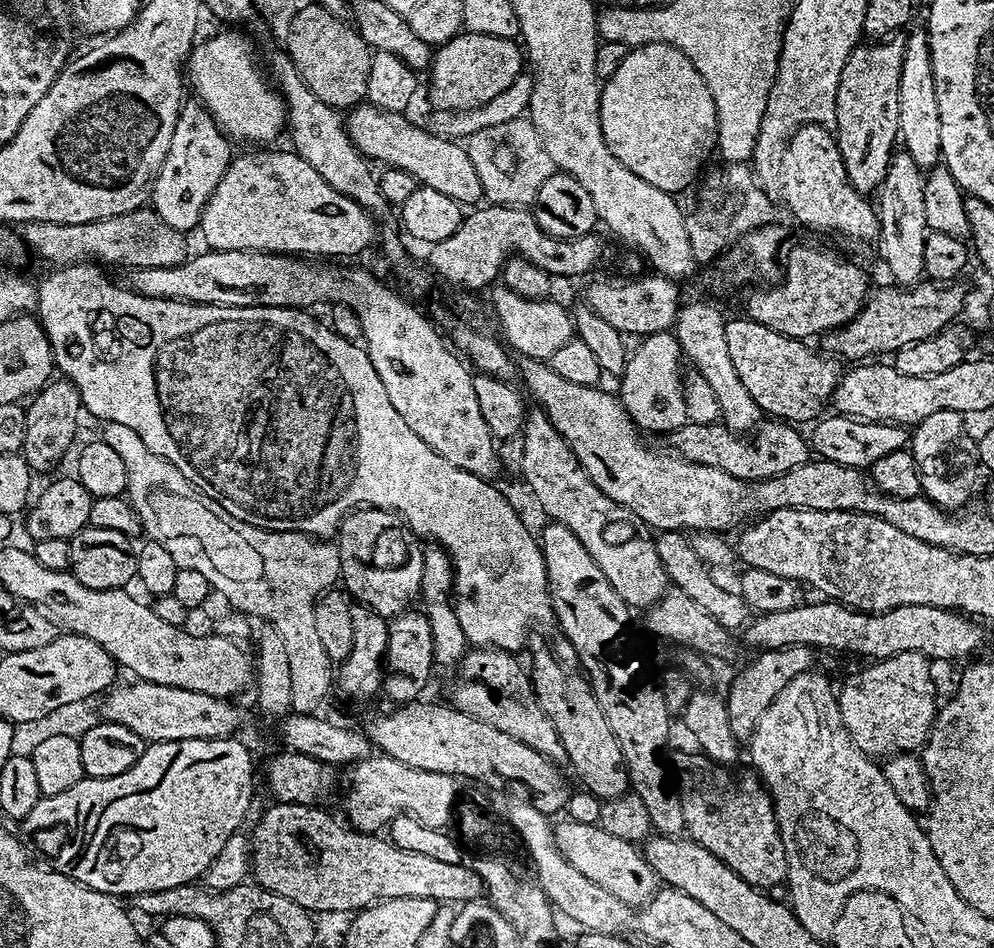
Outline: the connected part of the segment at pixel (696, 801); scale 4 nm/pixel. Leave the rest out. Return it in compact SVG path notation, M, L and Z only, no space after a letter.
M680 752L676 756L674 784L678 789L684 832L694 843L701 844L730 866L751 888L773 890L779 884L781 887L788 879L786 850L782 846L772 796L760 777L731 776L727 767L713 766L707 756L695 755Z

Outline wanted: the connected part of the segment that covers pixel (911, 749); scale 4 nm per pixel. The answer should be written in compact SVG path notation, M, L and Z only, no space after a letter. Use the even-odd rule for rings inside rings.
M903 652L897 656L891 656L885 660L877 660L869 663L869 668L864 668L861 672L856 672L853 676L848 676L844 680L844 685L838 688L838 703L840 706L840 717L844 723L844 728L850 734L852 742L858 746L858 750L862 750L868 756L873 758L888 758L893 754L912 754L924 747L924 741L927 740L929 732L932 730L932 724L936 721L936 713L938 711L938 703L936 704L936 684L932 681L932 672L930 661L927 656L920 652Z

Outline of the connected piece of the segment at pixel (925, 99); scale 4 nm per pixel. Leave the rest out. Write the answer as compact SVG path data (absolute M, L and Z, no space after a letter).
M913 27L904 40L902 54L902 78L898 86L898 137L903 151L914 158L920 169L935 168L941 163L940 143L942 122L938 118L938 94L934 90L932 51L928 45L928 33L923 27Z

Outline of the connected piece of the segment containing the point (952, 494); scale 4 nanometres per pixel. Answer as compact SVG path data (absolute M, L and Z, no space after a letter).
M938 411L915 425L910 436L910 451L919 470L921 493L944 511L963 509L978 473L975 439L964 436L963 415L956 411Z

